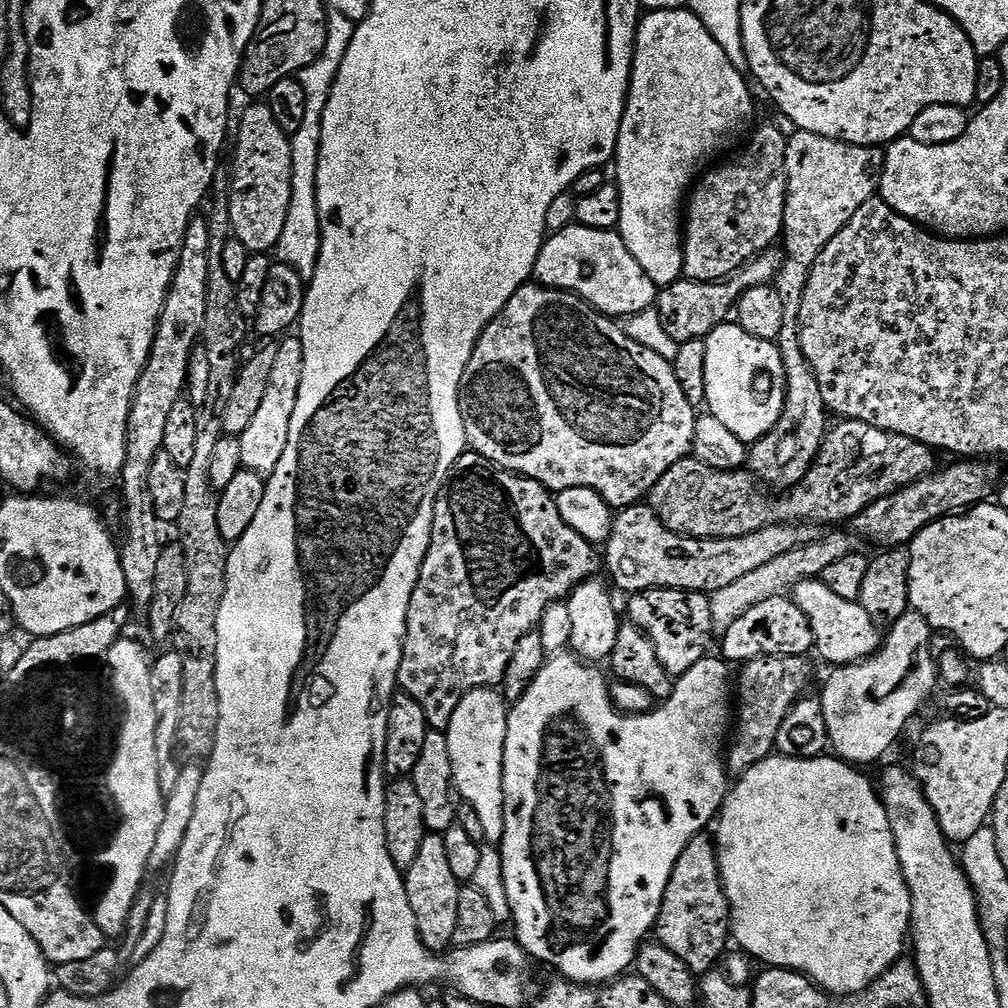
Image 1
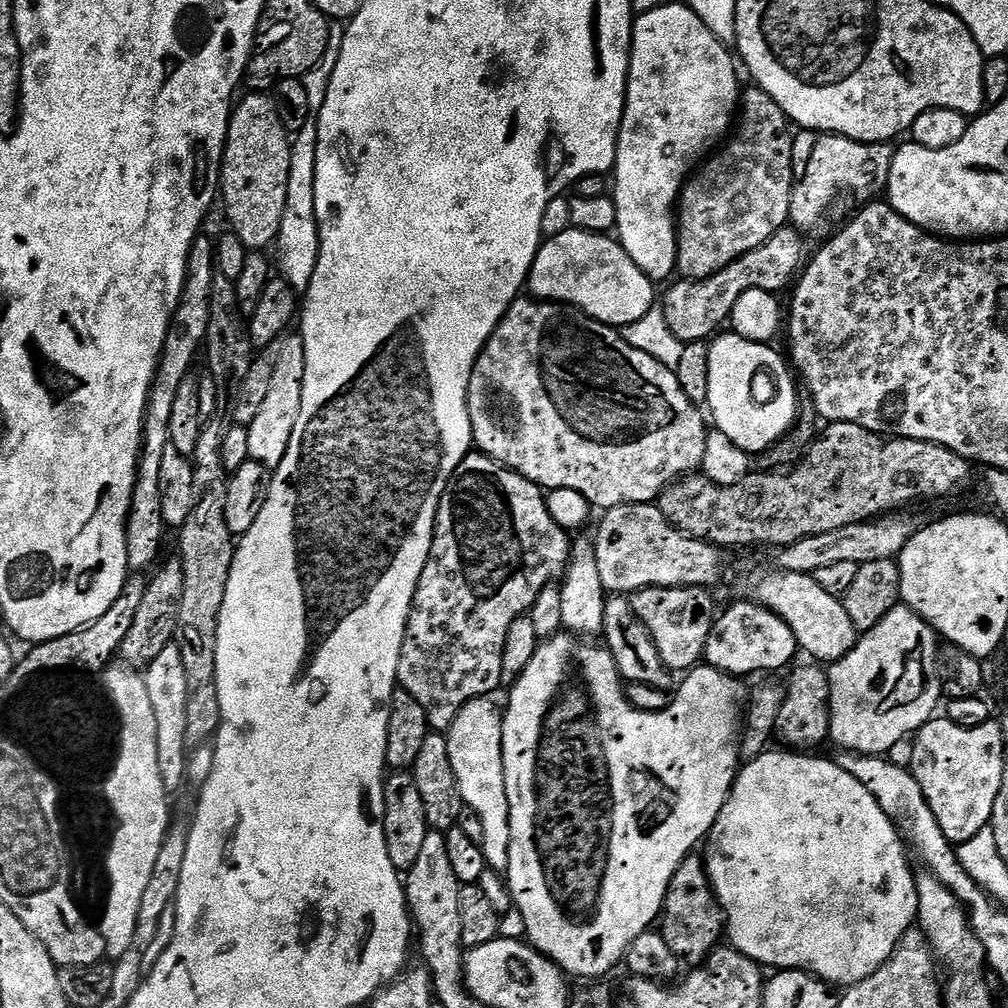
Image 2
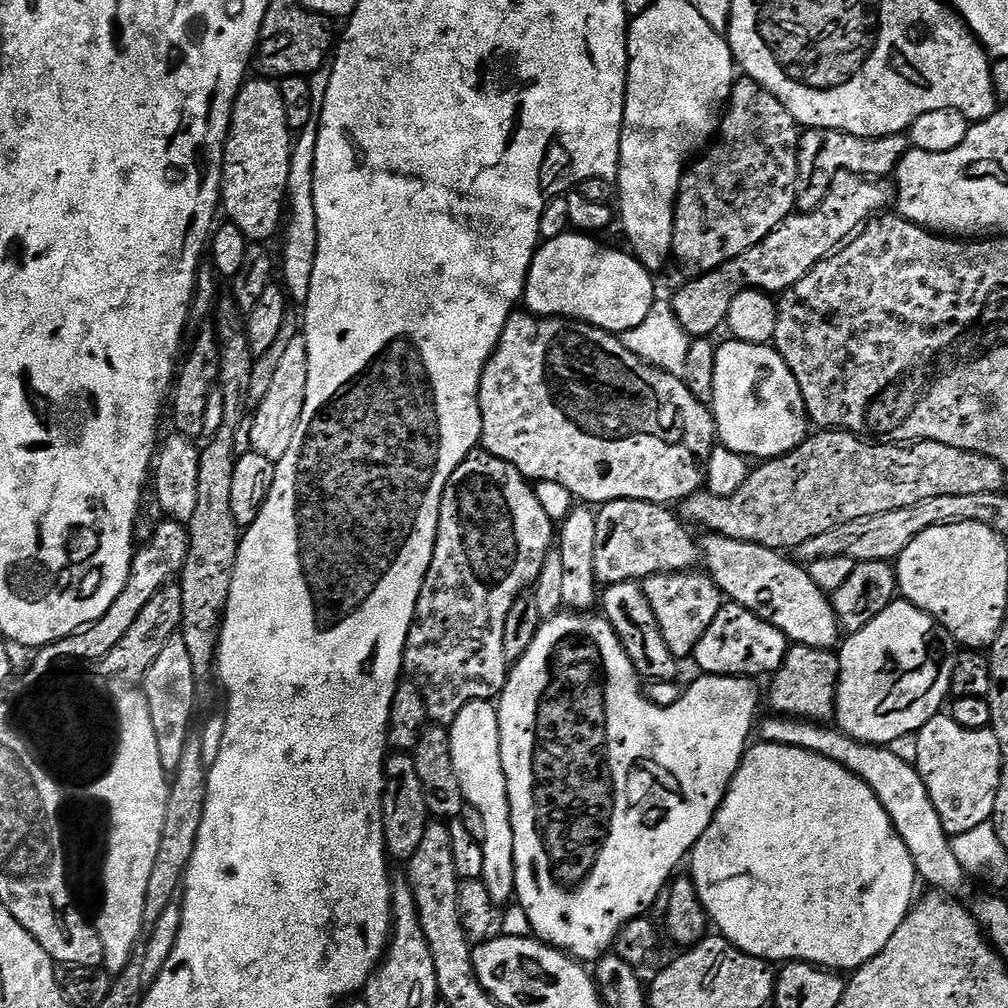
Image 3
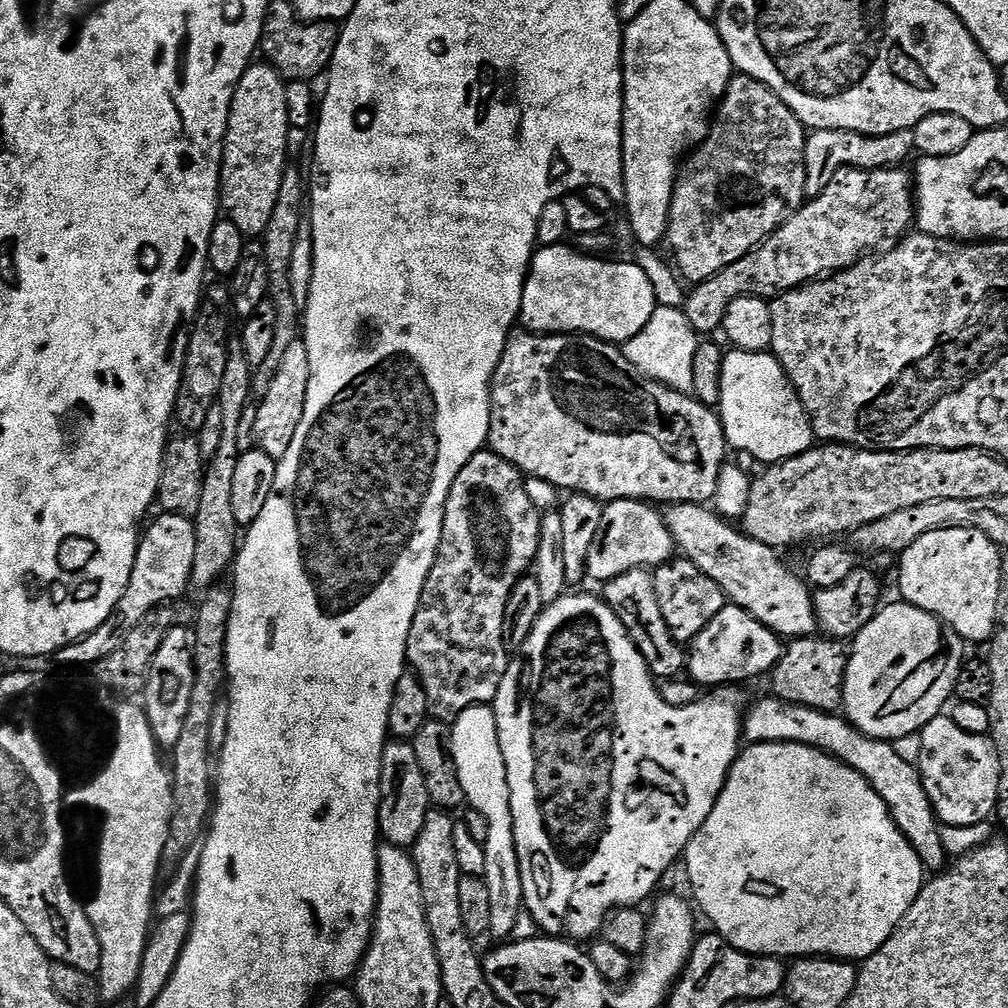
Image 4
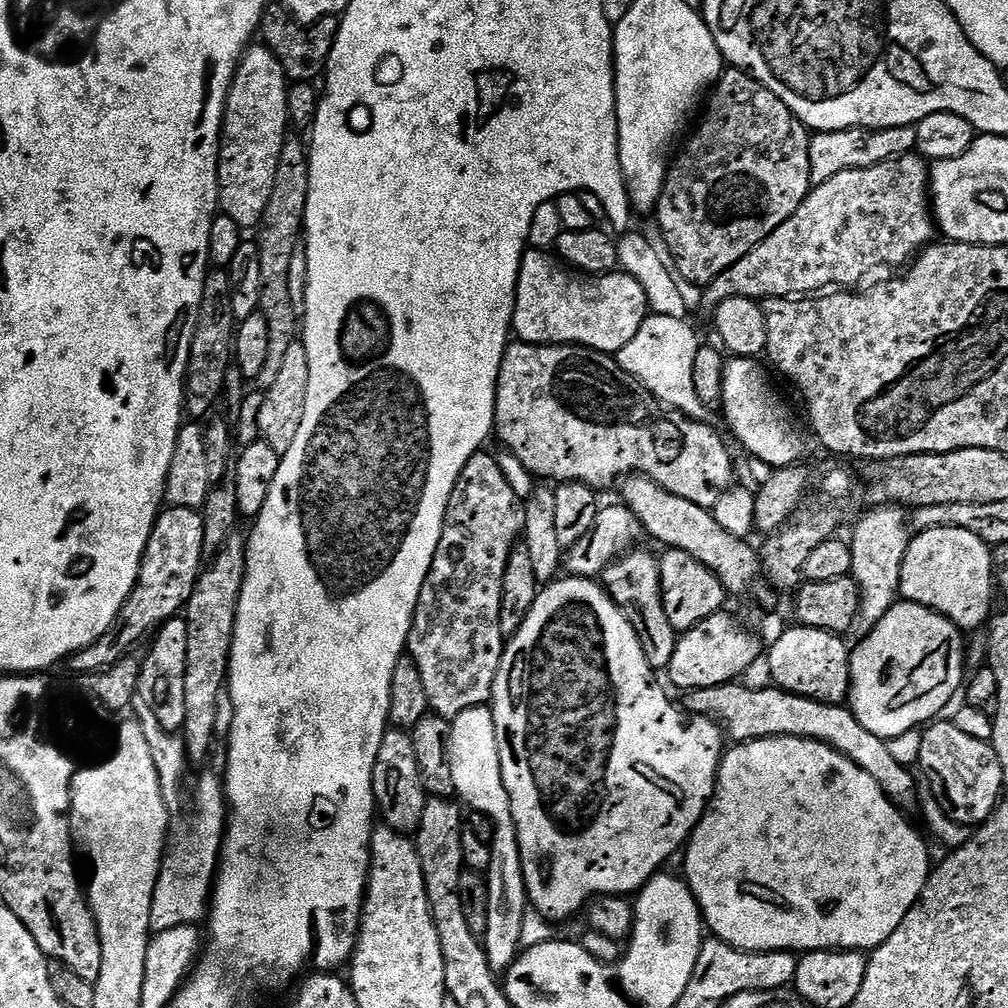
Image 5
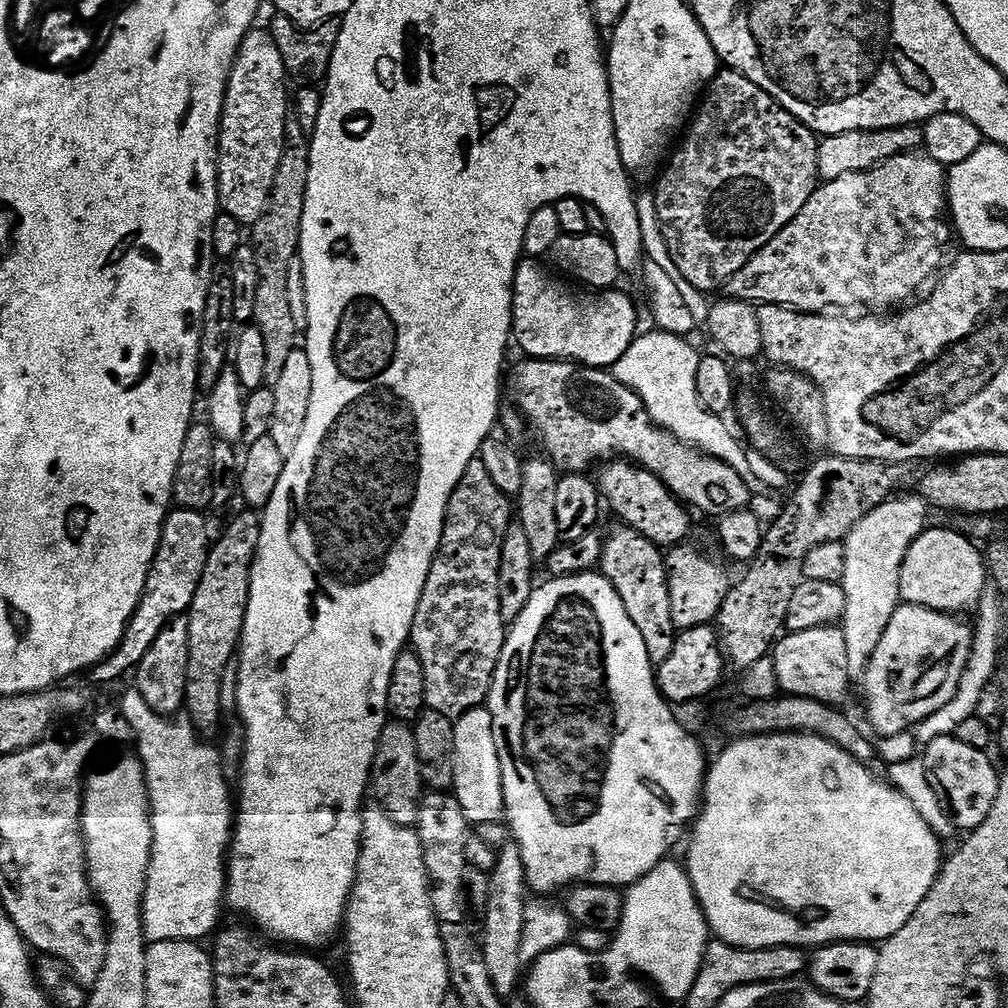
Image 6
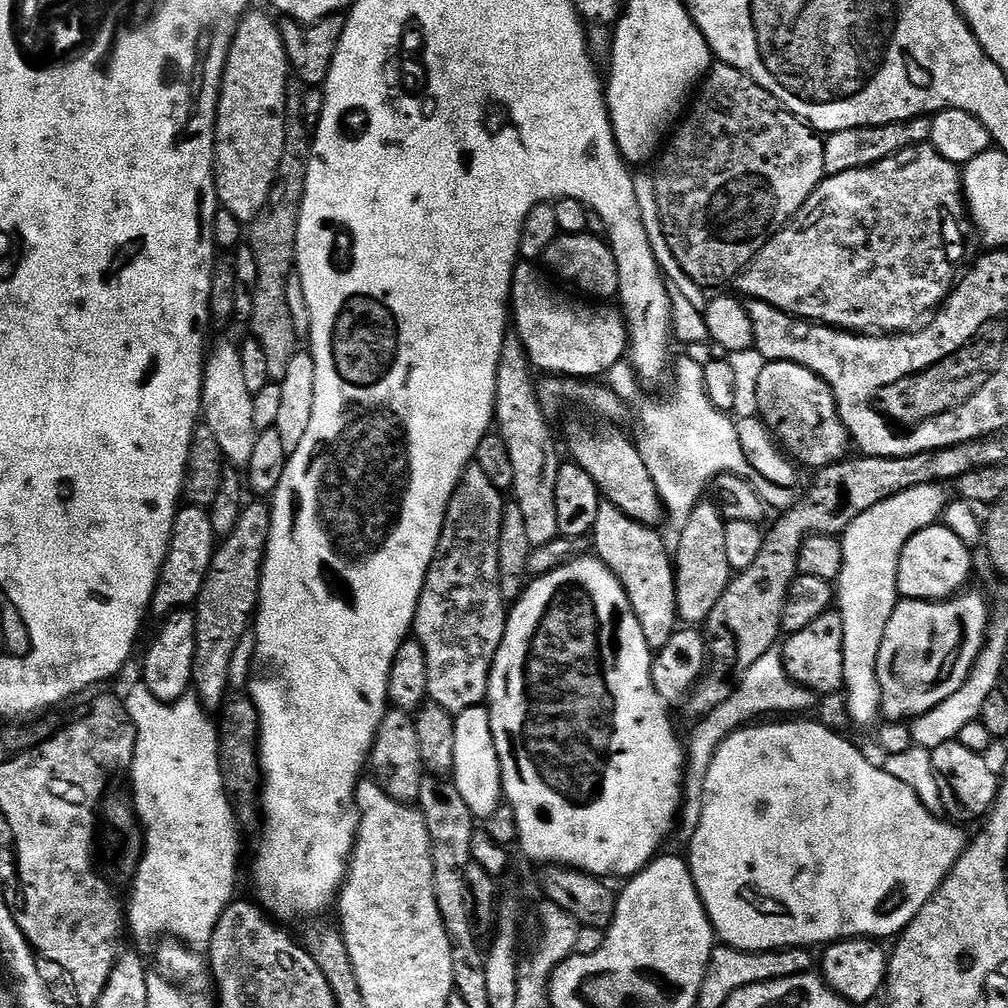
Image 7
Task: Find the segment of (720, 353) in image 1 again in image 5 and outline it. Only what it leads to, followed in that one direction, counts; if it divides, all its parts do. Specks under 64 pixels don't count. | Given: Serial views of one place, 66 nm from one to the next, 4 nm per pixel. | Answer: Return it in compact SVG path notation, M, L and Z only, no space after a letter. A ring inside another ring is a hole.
M732 358L725 363L722 413L724 412L724 420L728 423L729 430L736 435L737 442L748 451L749 457L761 459L774 470L790 468L803 461L800 459L808 452L808 440L804 437L803 430L796 425L796 416L788 409L787 402L776 393L776 388L768 377L769 369L764 369L760 363L761 361L756 358Z

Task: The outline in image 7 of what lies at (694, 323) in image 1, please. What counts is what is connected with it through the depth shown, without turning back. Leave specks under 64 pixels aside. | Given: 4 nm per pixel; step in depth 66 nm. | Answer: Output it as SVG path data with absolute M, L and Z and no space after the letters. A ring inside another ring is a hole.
M925 142L925 143L923 143L923 144L916 144L916 145L914 145L914 146L913 146L913 147L912 147L912 148L907 148L907 149L906 149L906 150L902 150L902 151L901 151L901 152L898 152L898 153L896 153L896 155L895 155L895 156L891 156L891 157L890 157L890 158L886 158L886 159L885 159L885 160L883 160L883 161L882 161L882 162L878 162L878 163L877 163L877 164L872 164L872 165L871 165L871 166L869 166L869 167L868 167L868 168L855 168L855 169L854 169L854 170L850 170L850 171L849 171L849 172L843 172L843 173L842 173L842 174L838 174L838 175L837 175L837 176L828 176L828 177L827 177L827 178L826 178L826 179L824 179L824 180L823 180L823 181L822 181L822 183L820 183L820 184L819 184L819 186L818 186L818 187L817 187L817 188L816 188L816 189L815 189L815 190L814 190L814 194L810 194L810 198L809 198L809 199L808 199L808 200L807 200L807 202L805 202L805 204L804 204L804 205L802 205L802 206L801 206L801 208L800 208L800 209L799 209L799 210L798 210L798 214L797 214L797 215L796 215L796 219L795 219L795 220L789 220L789 221L788 221L788 225L786 225L786 226L785 226L785 227L784 227L784 229L783 229L783 230L781 230L781 231L780 231L780 232L779 232L779 234L777 234L777 236L774 236L774 237L772 237L772 239L771 239L771 240L769 240L769 241L768 241L768 243L767 243L767 244L765 244L765 246L764 246L764 248L763 248L763 249L762 249L762 250L761 250L761 252L759 252L759 254L757 254L757 255L756 255L756 257L754 257L754 258L753 258L753 259L752 259L752 262L751 262L751 264L749 264L749 265L748 265L748 267L747 267L747 268L745 268L745 269L744 269L744 271L743 271L743 272L741 272L741 273L740 273L740 275L739 275L739 276L737 276L737 277L736 277L736 279L735 279L735 281L734 281L734 288L737 288L737 290L736 290L736 289L735 289L735 291L736 291L736 292L737 292L737 293L739 293L739 295L740 295L740 296L741 296L741 297L744 297L744 298L751 298L751 299L753 299L753 300L761 300L761 301L762 301L762 302L766 302L766 303L767 303L767 304L769 304L769 305L770 305L770 306L774 306L774 307L775 307L775 308L781 308L781 309L782 309L782 310L783 310L783 311L784 311L784 312L788 312L788 313L790 313L790 314L791 314L791 316L799 316L799 317L800 317L800 319L802 319L802 320L811 320L811 321L813 321L813 322L815 322L815 323L818 323L818 324L827 324L827 325L829 325L829 326L831 326L831 327L833 327L833 328L842 328L842 329L844 329L844 331L845 331L845 332L854 332L854 333L857 333L857 334L899 334L899 333L901 333L901 332L906 332L906 331L909 331L909 330L912 330L912 329L915 329L915 328L916 328L916 327L917 327L917 325L919 325L919 324L920 324L920 323L921 323L921 321L923 321L923 320L924 320L924 319L925 319L925 317L927 317L927 316L928 316L928 315L929 315L929 314L932 314L932 313L935 313L935 312L936 312L936 311L937 311L937 309L939 309L939 308L940 308L940 307L941 307L941 305L943 305L943 303L944 303L944 301L945 301L945 300L947 300L947 299L948 299L948 294L949 294L949 292L951 292L951 291L952 291L952 289L953 289L953 287L954 287L954 276L953 276L953 280L952 280L952 260L951 260L951 258L950 258L950 257L948 257L948 235L950 235L950 234L951 234L951 232L952 232L952 260L953 260L953 262L954 262L954 263L956 263L956 264L960 264L960 263L962 263L962 262L963 262L963 260L964 260L964 259L966 259L966 258L967 258L967 256L968 256L968 235L969 235L969 236L970 236L970 237L971 237L971 236L972 236L972 235L973 235L973 232L974 232L974 225L973 225L973 223L972 223L972 221L971 221L971 219L970 219L970 217L969 217L969 215L968 215L968 209L967 209L967 207L966 207L966 205L965 205L965 202L964 202L964 182L963 182L963 179L962 179L962 172L961 172L961 169L960 169L960 168L959 168L959 167L957 167L957 165L955 165L955 164L951 164L951 163L950 163L950 161L949 161L949 160L947 160L947 159L946 159L946 158L942 158L942 154L938 154L938 150L934 150L934 149L933 149L933 148L932 148L932 145L931 145L931 143L928 143L928 142Z

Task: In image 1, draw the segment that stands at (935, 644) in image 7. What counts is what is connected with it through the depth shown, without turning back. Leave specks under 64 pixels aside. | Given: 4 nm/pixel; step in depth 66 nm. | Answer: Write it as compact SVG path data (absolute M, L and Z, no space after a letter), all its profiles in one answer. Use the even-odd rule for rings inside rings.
M909 610L891 621L892 633L883 637L880 649L867 660L857 664L845 664L831 669L824 693L819 693L822 714L826 714L826 730L831 751L839 759L853 765L872 764L880 760L896 744L904 727L916 716L916 711L928 700L928 695L938 688L938 660L932 657L932 635L934 629L919 612Z

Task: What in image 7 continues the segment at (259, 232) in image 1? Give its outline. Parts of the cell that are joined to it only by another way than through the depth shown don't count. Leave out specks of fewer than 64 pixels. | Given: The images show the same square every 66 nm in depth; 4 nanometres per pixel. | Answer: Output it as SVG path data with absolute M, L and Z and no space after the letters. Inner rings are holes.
M252 10L241 20L236 33L232 39L232 45L228 51L228 61L224 67L224 77L220 83L220 105L216 108L216 199L220 208L230 210L230 214L234 214L234 218L238 218L241 222L251 222L258 218L258 214L266 206L266 202L272 193L272 185L276 183L276 171L282 162L282 150L286 142L286 122L288 115L286 114L286 94L288 93L288 85L290 83L290 69L288 66L288 55L284 49L282 42L282 34L280 33L280 25L274 19L271 20L264 12L256 12Z

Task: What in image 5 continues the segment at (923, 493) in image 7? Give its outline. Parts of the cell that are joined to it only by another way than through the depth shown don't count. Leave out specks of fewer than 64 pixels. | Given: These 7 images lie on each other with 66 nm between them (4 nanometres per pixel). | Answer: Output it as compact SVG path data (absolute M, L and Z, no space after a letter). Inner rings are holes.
M880 506L856 524L850 535L852 546L851 577L860 586L859 627L870 630L897 603L902 562L908 549L910 524L900 506ZM905 512L905 516L904 516Z

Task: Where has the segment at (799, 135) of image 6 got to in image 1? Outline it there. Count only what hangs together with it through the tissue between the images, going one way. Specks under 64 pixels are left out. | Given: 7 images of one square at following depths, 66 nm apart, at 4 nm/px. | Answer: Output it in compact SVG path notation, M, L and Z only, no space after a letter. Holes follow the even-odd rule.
M764 124L758 128L751 133L752 141L750 136L743 145L744 153L733 164L705 171L687 197L682 239L684 276L689 280L727 280L781 239L788 193L788 136L776 124Z

